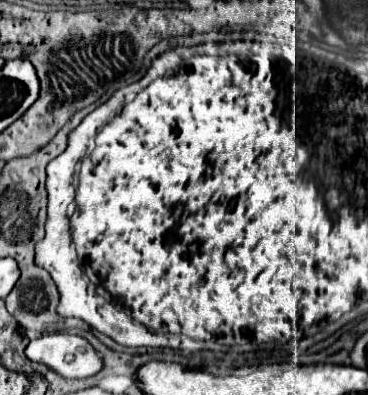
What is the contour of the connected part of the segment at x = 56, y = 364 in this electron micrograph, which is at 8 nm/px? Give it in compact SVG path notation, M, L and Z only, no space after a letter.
M48 333L48 335L42 335L38 339L32 339L26 347L26 357L32 359L32 361L48 365L52 371L56 371L56 373L60 373L62 377L68 377L68 379L90 377L90 375L96 375L102 369L102 359L92 349L92 345L84 337L70 335L70 333Z

